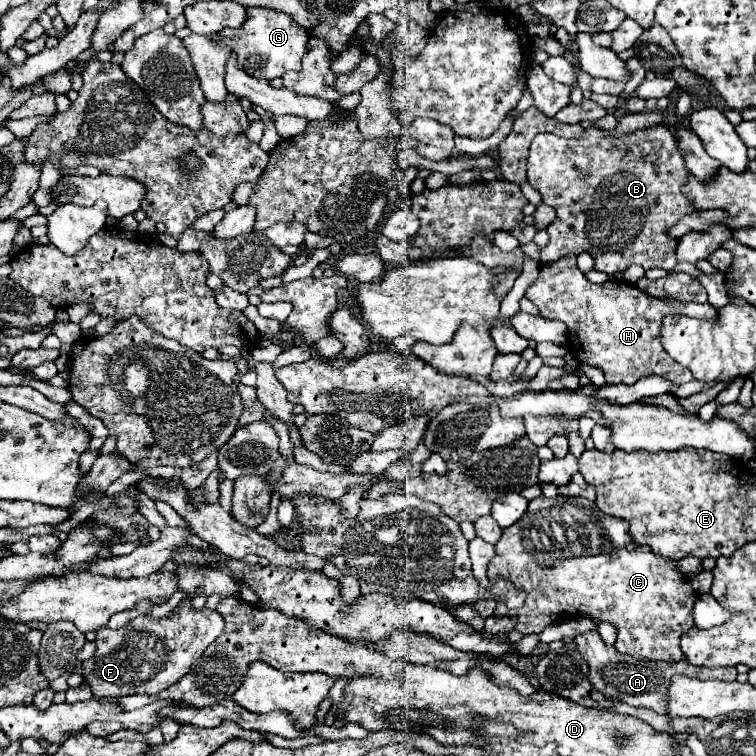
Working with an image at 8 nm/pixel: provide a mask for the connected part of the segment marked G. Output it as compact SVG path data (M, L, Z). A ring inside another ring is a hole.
M246 8L248 20L238 30L222 30L224 40L236 40L236 66L244 68L248 76L272 80L288 70L298 70L302 56L308 52L308 32L298 26L288 14L268 8Z

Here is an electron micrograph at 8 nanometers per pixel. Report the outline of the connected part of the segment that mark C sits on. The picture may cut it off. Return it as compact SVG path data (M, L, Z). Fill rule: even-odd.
M538 496L538 498L534 498L532 502L530 502L530 506L528 506L528 510L524 512L524 516L516 522L516 524L512 524L512 526L508 526L504 532L502 532L502 538L496 542L496 554L494 554L494 558L490 560L490 564L488 564L488 578L492 580L492 582L496 582L496 580L510 580L510 582L514 582L516 586L520 586L520 588L524 588L526 592L528 592L528 596L526 596L526 604L524 604L524 608L520 608L520 610L508 610L506 608L506 604L498 604L496 606L496 610L494 610L494 614L496 616L504 616L504 614L508 614L508 616L516 616L518 618L518 624L516 624L516 630L520 630L522 634L540 634L546 626L550 626L550 624L554 624L554 620L558 618L558 616L592 616L592 618L598 618L598 620L604 620L604 622L610 622L614 628L616 628L616 644L614 644L614 648L618 650L618 652L622 652L622 654L630 654L630 656L634 656L634 658L644 658L644 660L672 660L672 662L678 662L680 660L680 636L688 630L688 628L692 628L694 626L694 618L692 618L692 608L694 608L694 602L696 602L696 592L694 592L694 588L692 588L692 584L690 584L690 580L684 576L684 574L678 574L676 570L674 570L674 560L668 560L668 558L662 558L662 556L656 556L656 554L652 554L652 550L648 548L648 546L638 546L638 544L634 544L632 542L632 538L628 536L628 532L626 530L620 530L620 520L592 520L590 518L590 502L580 502L580 498L564 498L564 496L558 496L558 498L546 498L546 496ZM552 514L564 514L564 520L554 520L552 518Z

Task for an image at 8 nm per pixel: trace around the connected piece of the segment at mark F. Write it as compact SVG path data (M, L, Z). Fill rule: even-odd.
M182 602L180 608L172 610L164 618L138 616L120 630L102 626L96 630L96 652L84 662L84 682L90 684L94 696L98 698L128 694L154 696L176 684L204 654L204 650L222 634L222 630L224 620L216 610L192 610L190 602Z

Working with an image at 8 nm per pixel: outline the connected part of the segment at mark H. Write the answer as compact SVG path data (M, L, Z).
M564 256L554 264L542 264L540 276L526 290L526 298L534 302L540 316L550 320L562 320L568 326L568 350L580 364L590 364L604 370L608 384L636 384L646 376L660 376L674 384L694 379L688 369L664 352L660 340L660 326L668 314L688 314L694 318L716 316L716 310L706 304L662 300L654 298L624 280L608 280L604 284L592 284L576 266L576 256Z

